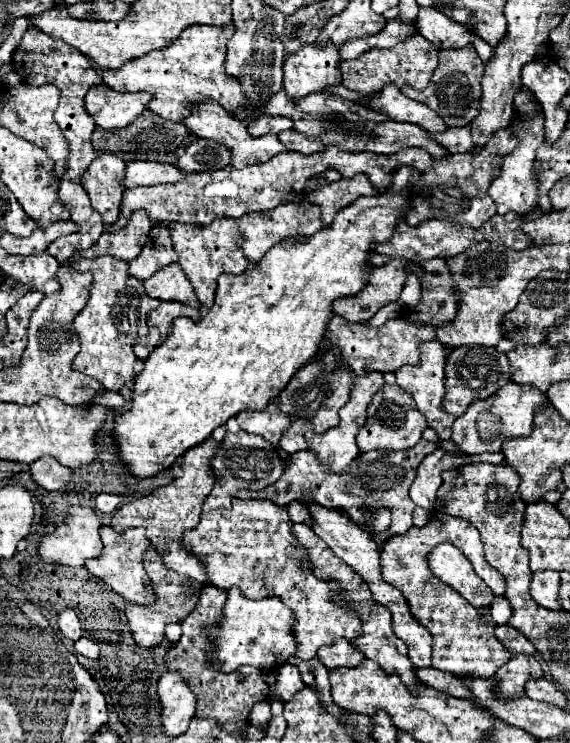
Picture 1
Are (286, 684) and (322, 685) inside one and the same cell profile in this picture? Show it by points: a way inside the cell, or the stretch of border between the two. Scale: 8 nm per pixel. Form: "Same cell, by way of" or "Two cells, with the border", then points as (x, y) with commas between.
Two cells, with the border (286, 662), (288, 664), (295, 665), (295, 667), (299, 668), (299, 671), (301, 672), (303, 681), (305, 682), (306, 686)

